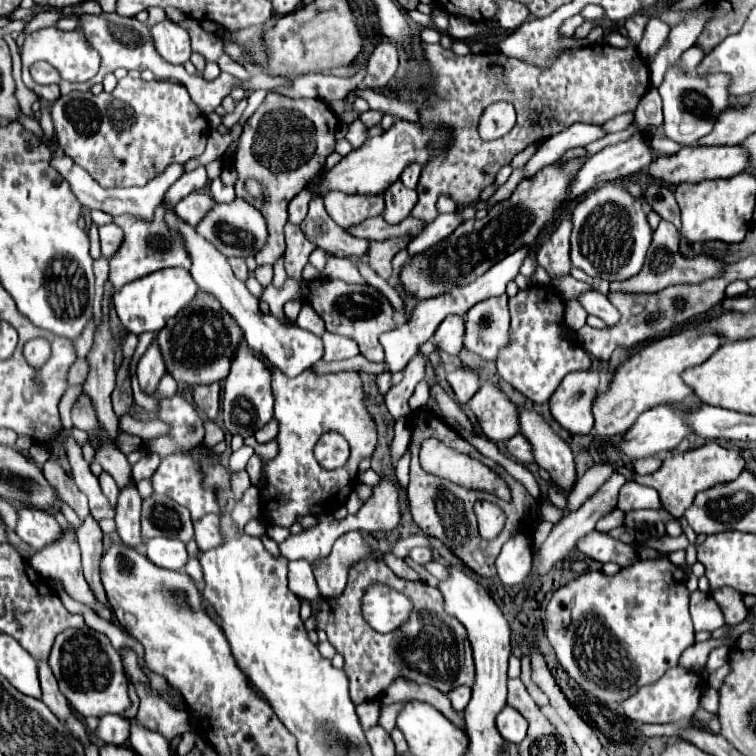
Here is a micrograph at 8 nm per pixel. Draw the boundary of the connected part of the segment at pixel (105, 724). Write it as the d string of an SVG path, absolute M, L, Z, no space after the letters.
M104 714L100 716L98 728L94 730L94 736L104 744L118 744L122 746L130 736L130 722L124 716L118 714Z

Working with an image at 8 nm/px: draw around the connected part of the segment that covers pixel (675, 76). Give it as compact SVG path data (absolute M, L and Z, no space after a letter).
M676 64L670 66L658 86L658 92L664 102L664 134L670 140L682 144L696 144L698 138L710 134L720 112L732 106L734 96L730 94L730 84L732 76L728 74L698 74L684 72Z

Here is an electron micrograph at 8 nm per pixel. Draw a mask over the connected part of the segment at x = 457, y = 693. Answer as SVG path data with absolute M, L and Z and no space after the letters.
M458 686L458 688L450 690L450 692L448 692L448 698L450 698L450 702L454 704L454 708L456 708L458 712L462 712L462 710L466 708L466 704L470 702L470 686Z

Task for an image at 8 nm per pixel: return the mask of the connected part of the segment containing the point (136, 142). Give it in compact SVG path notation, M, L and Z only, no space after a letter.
M126 76L126 78L118 80L118 86L114 88L112 94L102 92L102 94L94 96L92 92L70 92L68 96L60 96L60 98L52 104L50 114L52 114L52 122L54 122L54 132L56 132L58 144L60 144L60 148L64 150L64 154L70 156L70 158L72 158L76 164L80 164L82 168L86 168L86 170L92 174L92 178L94 178L100 186L104 186L104 188L114 188L114 186L144 186L144 184L148 184L154 176L158 176L160 172L164 172L164 168L166 168L168 164L172 164L172 162L184 164L184 162L188 162L190 158L200 156L200 154L204 152L206 140L208 140L208 120L204 118L204 114L200 112L200 108L190 100L186 88L184 88L182 84L164 82L164 80L146 82L146 80L142 80L142 78L134 80L134 78Z

